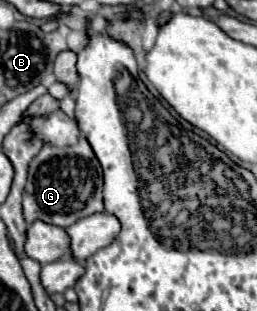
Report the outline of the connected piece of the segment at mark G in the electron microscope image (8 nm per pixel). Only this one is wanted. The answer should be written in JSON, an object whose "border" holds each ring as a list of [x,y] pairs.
{"border":[[[85,138],[69,148],[45,144],[29,164],[29,178],[23,192],[23,216],[27,224],[43,220],[67,228],[77,220],[103,210],[103,170]]]}

